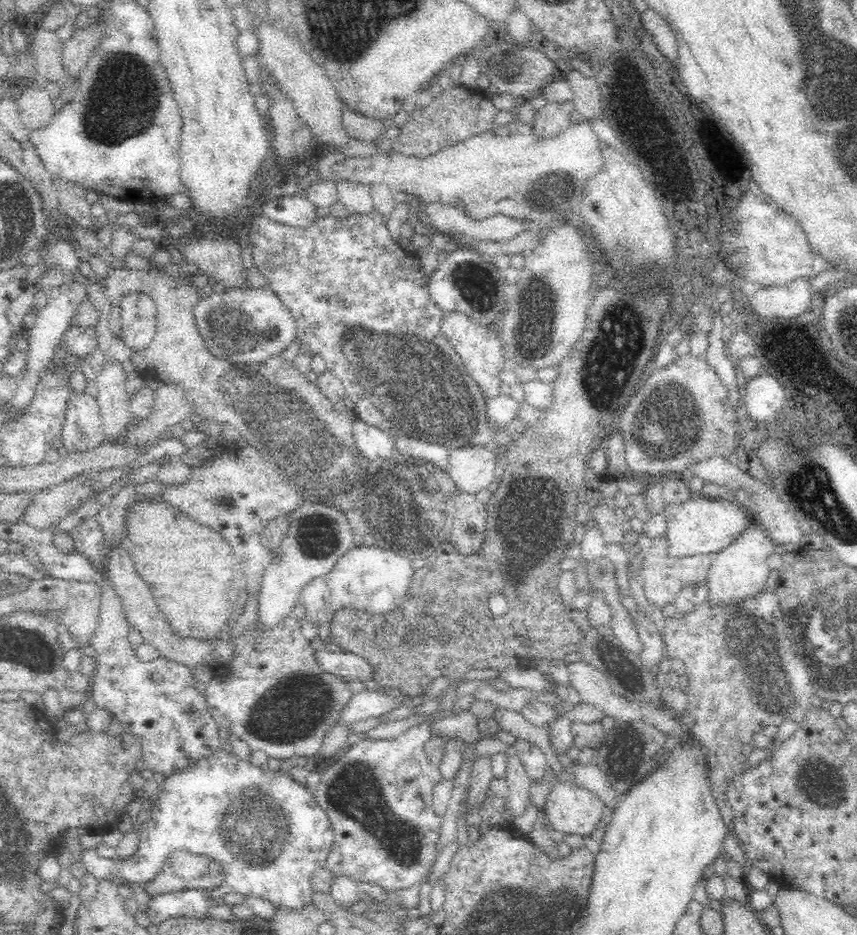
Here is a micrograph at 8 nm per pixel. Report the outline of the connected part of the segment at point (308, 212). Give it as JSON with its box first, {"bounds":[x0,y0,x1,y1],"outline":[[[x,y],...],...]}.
{"bounds":[260,194,317,226],"outline":[[[299,194],[269,199],[260,210],[272,222],[288,226],[310,226],[317,217],[315,206]]]}

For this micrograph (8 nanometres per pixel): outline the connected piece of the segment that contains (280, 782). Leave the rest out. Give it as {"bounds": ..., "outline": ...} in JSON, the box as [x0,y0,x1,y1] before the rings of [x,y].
{"bounds":[117,747,334,908],"outline":[[[220,747],[212,754],[201,758],[194,765],[190,765],[186,770],[181,770],[173,775],[167,775],[160,778],[160,783],[158,790],[155,791],[155,802],[152,809],[149,811],[147,817],[142,819],[139,824],[141,834],[140,834],[140,846],[136,856],[134,856],[130,861],[122,860],[118,862],[117,875],[130,883],[140,884],[145,886],[154,882],[162,870],[164,870],[164,862],[167,857],[170,857],[174,850],[190,850],[190,852],[198,852],[198,854],[212,854],[214,860],[220,860],[220,866],[226,874],[226,880],[224,880],[222,886],[216,890],[218,896],[226,896],[230,893],[240,893],[244,896],[258,896],[258,898],[264,898],[268,900],[270,904],[274,906],[286,906],[286,908],[300,908],[304,906],[306,902],[314,900],[316,895],[315,891],[312,890],[312,885],[310,885],[310,880],[312,876],[316,874],[322,868],[327,868],[327,861],[332,852],[332,846],[334,844],[334,830],[332,829],[332,824],[330,823],[329,817],[326,815],[324,809],[319,805],[313,791],[300,784],[296,780],[292,779],[287,771],[272,771],[268,769],[266,764],[255,766],[250,763],[250,761],[241,760],[233,752],[225,752]]]}

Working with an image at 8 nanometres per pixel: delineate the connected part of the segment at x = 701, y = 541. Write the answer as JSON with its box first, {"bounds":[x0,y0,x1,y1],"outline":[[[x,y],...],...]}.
{"bounds":[662,493,753,559],"outline":[[[702,493],[692,494],[688,499],[677,505],[665,505],[662,513],[665,522],[666,544],[668,544],[668,556],[679,559],[693,556],[711,555],[719,553],[726,548],[733,540],[746,528],[746,524],[753,521],[748,511],[737,503],[728,501],[718,501],[711,497],[706,497]]]}

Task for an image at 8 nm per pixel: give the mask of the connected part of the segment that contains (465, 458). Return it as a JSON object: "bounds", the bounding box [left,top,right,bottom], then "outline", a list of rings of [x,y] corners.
{"bounds":[447,448,496,494],"outline":[[[456,448],[448,454],[447,474],[458,489],[476,494],[490,484],[494,476],[496,458],[482,448]]]}

